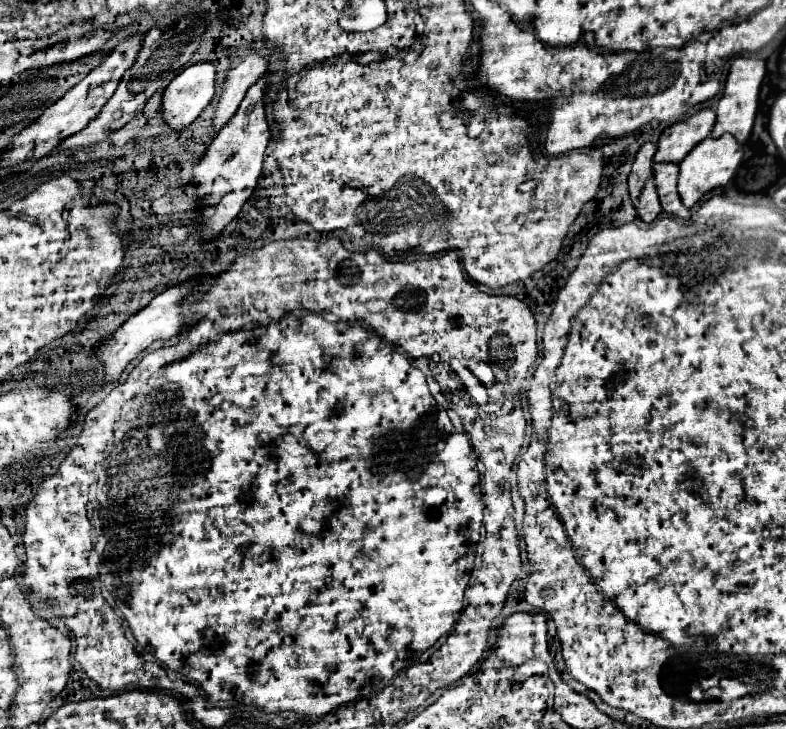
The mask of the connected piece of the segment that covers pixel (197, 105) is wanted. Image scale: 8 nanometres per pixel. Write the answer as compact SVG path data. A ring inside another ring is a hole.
M198 63L186 67L176 75L170 85L164 89L160 115L172 131L182 131L214 97L214 75L216 69L212 63Z

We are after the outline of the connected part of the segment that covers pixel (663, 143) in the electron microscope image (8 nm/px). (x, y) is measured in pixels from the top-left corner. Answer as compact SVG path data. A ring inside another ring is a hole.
M702 109L688 117L686 121L674 123L672 127L664 129L658 141L658 151L654 161L662 163L680 163L692 147L696 147L702 139L712 133L716 121L716 113L712 109Z

